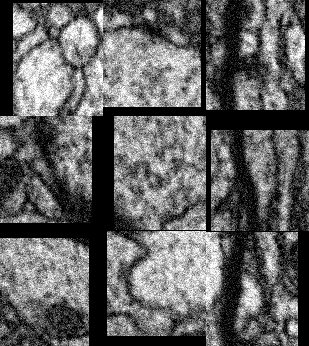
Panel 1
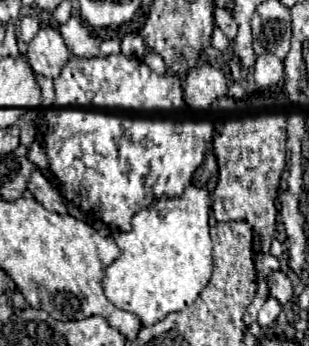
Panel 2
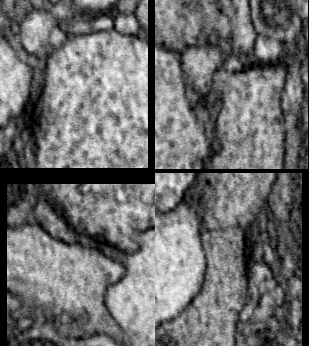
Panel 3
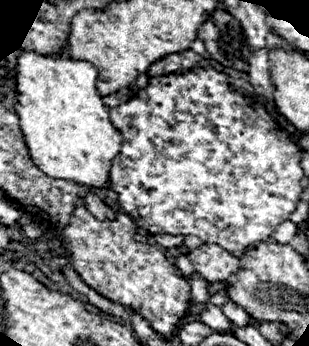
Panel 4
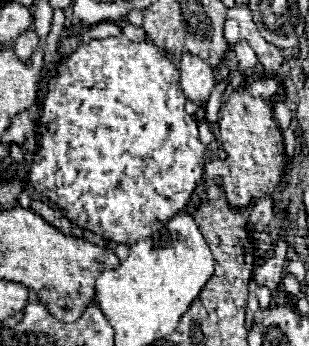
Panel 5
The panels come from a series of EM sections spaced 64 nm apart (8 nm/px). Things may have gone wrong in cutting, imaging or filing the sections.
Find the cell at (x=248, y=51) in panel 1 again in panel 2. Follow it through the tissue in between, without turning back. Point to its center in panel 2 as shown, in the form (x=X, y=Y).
(x=268, y=72)

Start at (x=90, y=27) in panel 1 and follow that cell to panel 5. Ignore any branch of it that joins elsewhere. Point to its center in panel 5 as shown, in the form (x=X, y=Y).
(x=27, y=44)

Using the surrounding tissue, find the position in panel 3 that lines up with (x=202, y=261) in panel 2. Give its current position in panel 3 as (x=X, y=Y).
(x=194, y=269)

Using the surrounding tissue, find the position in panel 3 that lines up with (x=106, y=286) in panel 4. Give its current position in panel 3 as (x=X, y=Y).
(x=275, y=148)

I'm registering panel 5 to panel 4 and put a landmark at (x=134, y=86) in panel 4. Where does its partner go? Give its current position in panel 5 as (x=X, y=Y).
(x=92, y=237)

